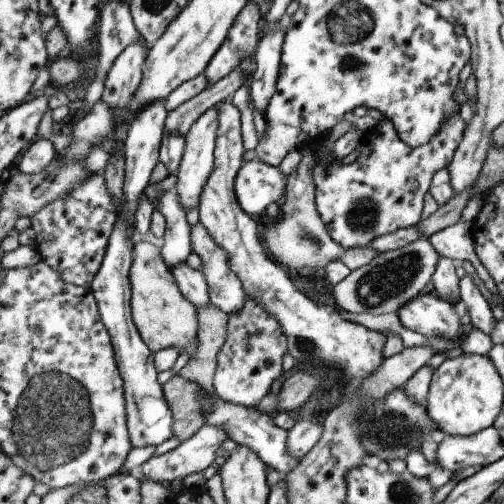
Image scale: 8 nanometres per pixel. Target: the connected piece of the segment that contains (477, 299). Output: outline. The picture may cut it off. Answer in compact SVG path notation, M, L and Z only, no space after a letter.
M465 276L459 279L458 282L460 303L467 310L471 326L481 330L483 334L491 334L493 330L493 316L487 302L477 290L473 278Z

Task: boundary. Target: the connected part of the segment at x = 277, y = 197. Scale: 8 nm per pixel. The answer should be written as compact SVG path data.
M259 158L247 161L235 180L239 204L247 214L264 221L267 206L282 203L287 182L287 176L278 167Z

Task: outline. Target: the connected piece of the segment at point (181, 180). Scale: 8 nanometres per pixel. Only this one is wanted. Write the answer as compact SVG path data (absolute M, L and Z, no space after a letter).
M213 106L204 112L186 134L186 151L180 164L180 171L176 175L175 189L181 198L181 204L187 212L199 209L201 194L205 190L207 180L211 178L211 172L215 168L216 140L220 127L219 106Z

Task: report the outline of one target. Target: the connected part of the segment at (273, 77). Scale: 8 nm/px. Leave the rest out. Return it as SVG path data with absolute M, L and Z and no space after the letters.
M269 29L266 35L262 37L253 57L255 69L250 78L251 104L263 116L265 116L271 99L276 93L285 36L286 32L283 30Z

